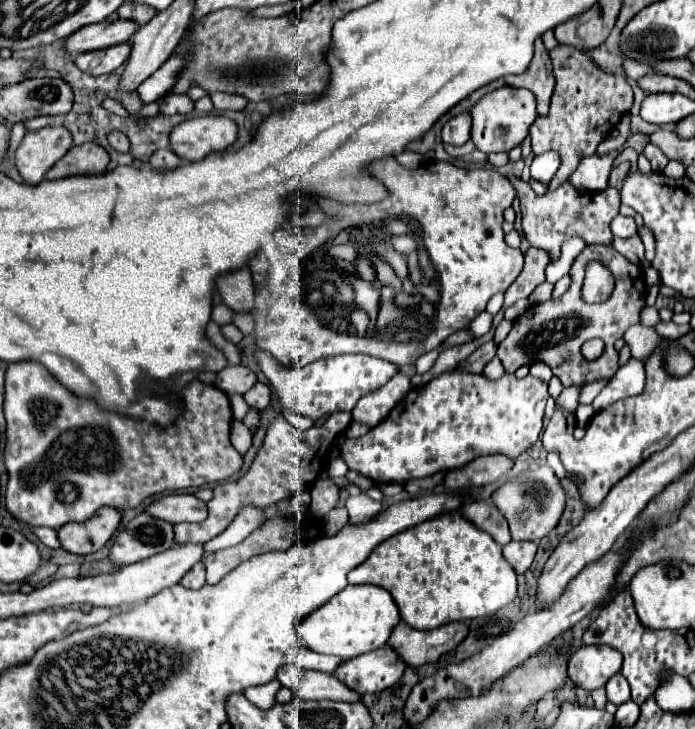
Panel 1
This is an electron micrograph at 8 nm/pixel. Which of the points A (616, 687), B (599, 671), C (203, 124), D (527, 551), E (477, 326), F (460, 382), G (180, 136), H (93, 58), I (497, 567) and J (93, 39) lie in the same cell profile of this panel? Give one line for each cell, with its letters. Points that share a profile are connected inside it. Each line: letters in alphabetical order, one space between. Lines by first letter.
A
B
C G
D
E
F
H
I
J

